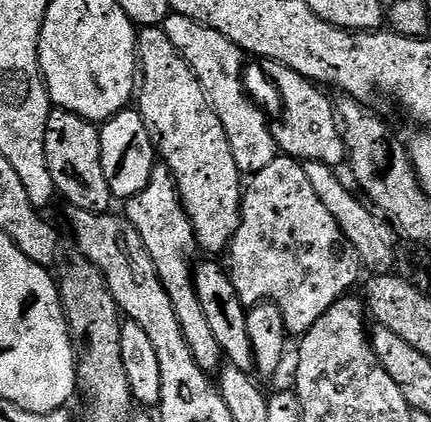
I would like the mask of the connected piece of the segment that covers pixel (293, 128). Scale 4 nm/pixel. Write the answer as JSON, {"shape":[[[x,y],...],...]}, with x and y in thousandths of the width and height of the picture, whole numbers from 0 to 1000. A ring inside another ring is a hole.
{"shape":[[[610,145],[608,166],[636,192],[636,204],[645,211],[645,223],[654,230],[654,251],[664,263],[654,270],[654,291],[633,301],[636,334],[643,336],[647,358],[666,374],[687,374],[703,386],[749,384],[754,393],[777,398],[791,396],[789,389],[803,374],[803,341],[794,327],[794,301],[780,277],[780,251],[754,211],[740,197],[724,194],[719,187],[696,180],[677,161],[668,161],[647,147]]]}

